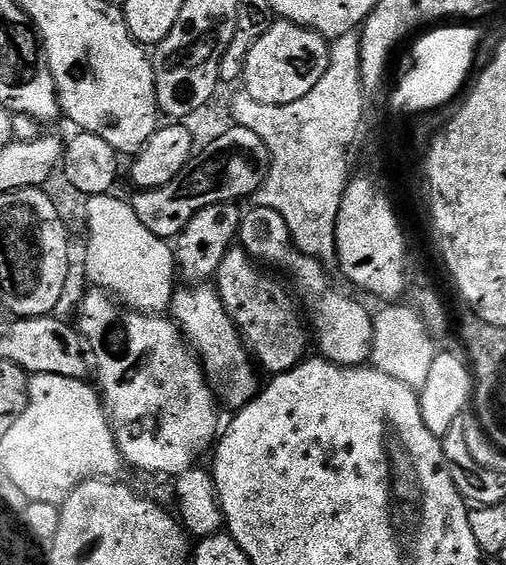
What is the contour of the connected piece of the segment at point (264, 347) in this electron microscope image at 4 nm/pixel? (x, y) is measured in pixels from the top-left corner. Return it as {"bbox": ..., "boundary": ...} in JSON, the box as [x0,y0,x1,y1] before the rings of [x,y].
{"bbox":[215,248,307,375],"boundary":[[[240,248],[229,250],[227,256],[223,256],[223,264],[219,264],[217,269],[215,289],[223,308],[227,308],[227,316],[231,316],[237,326],[241,339],[248,346],[256,365],[262,371],[269,370],[270,375],[282,374],[295,368],[306,357],[307,326],[299,310],[297,315],[297,310],[293,307],[294,299],[290,291],[285,291],[271,275],[264,274],[260,268],[262,269],[250,258],[247,251]]]}

